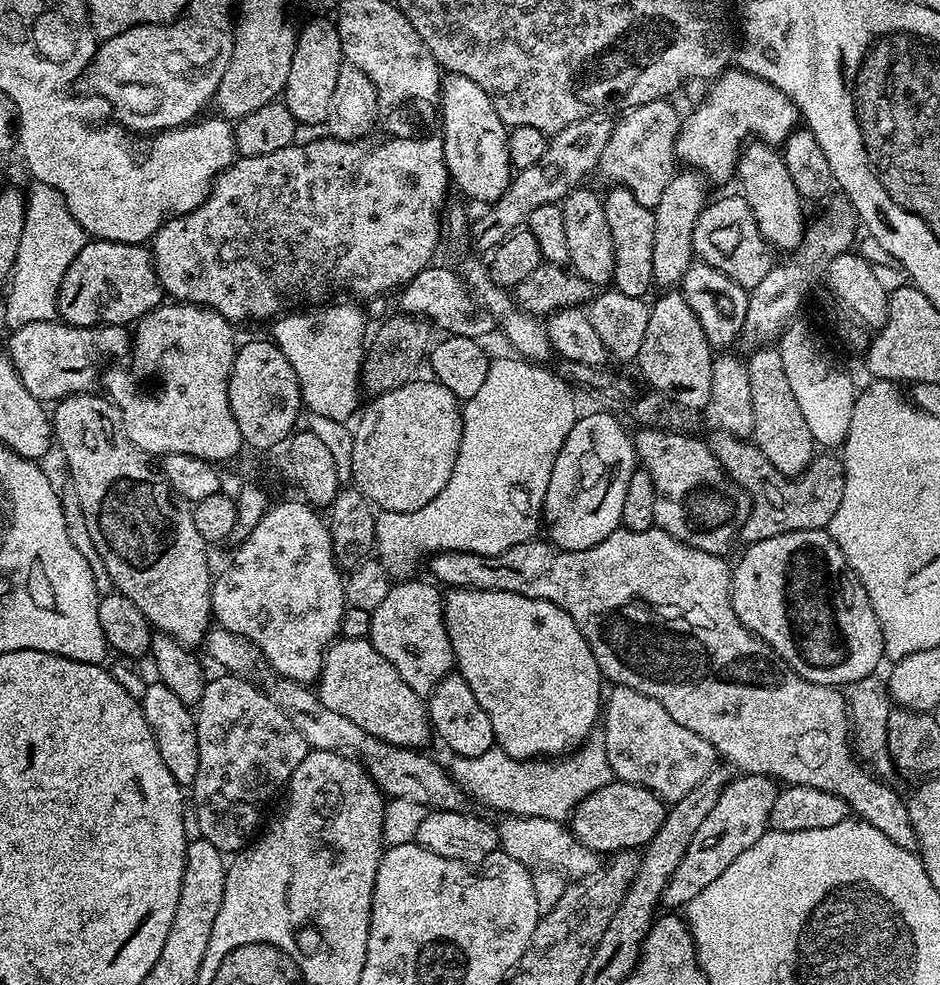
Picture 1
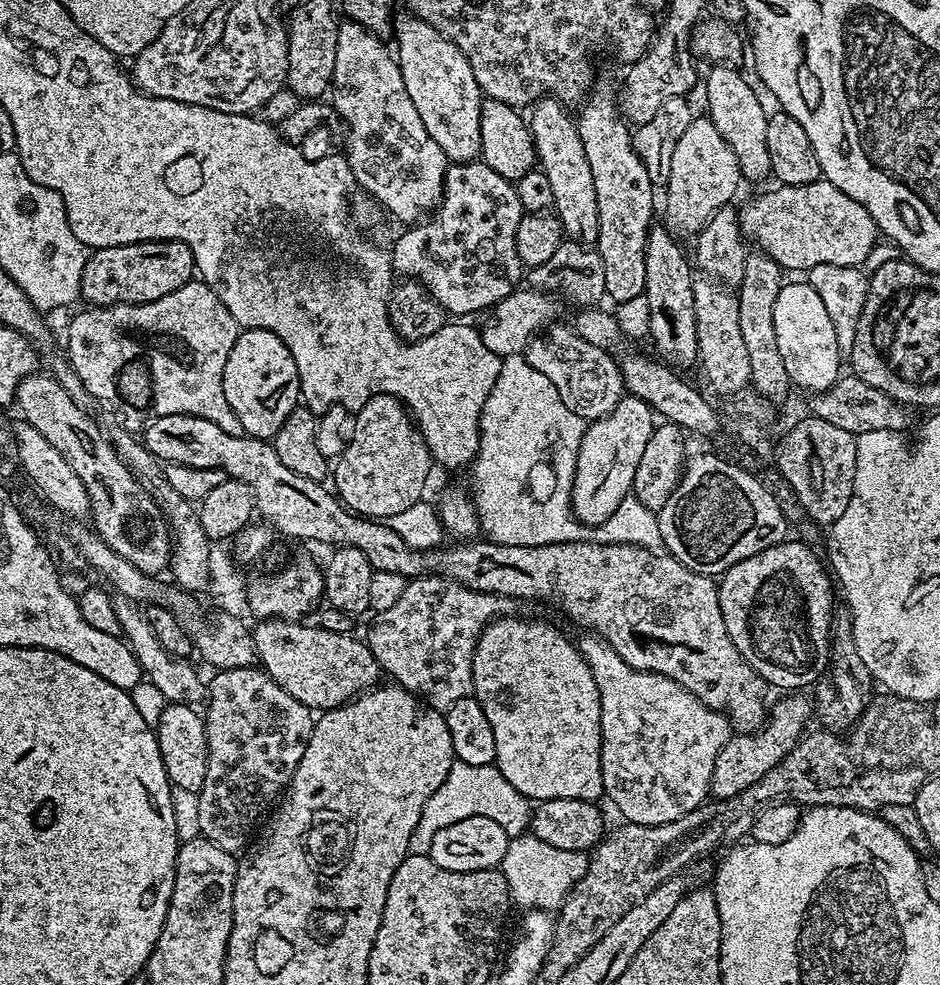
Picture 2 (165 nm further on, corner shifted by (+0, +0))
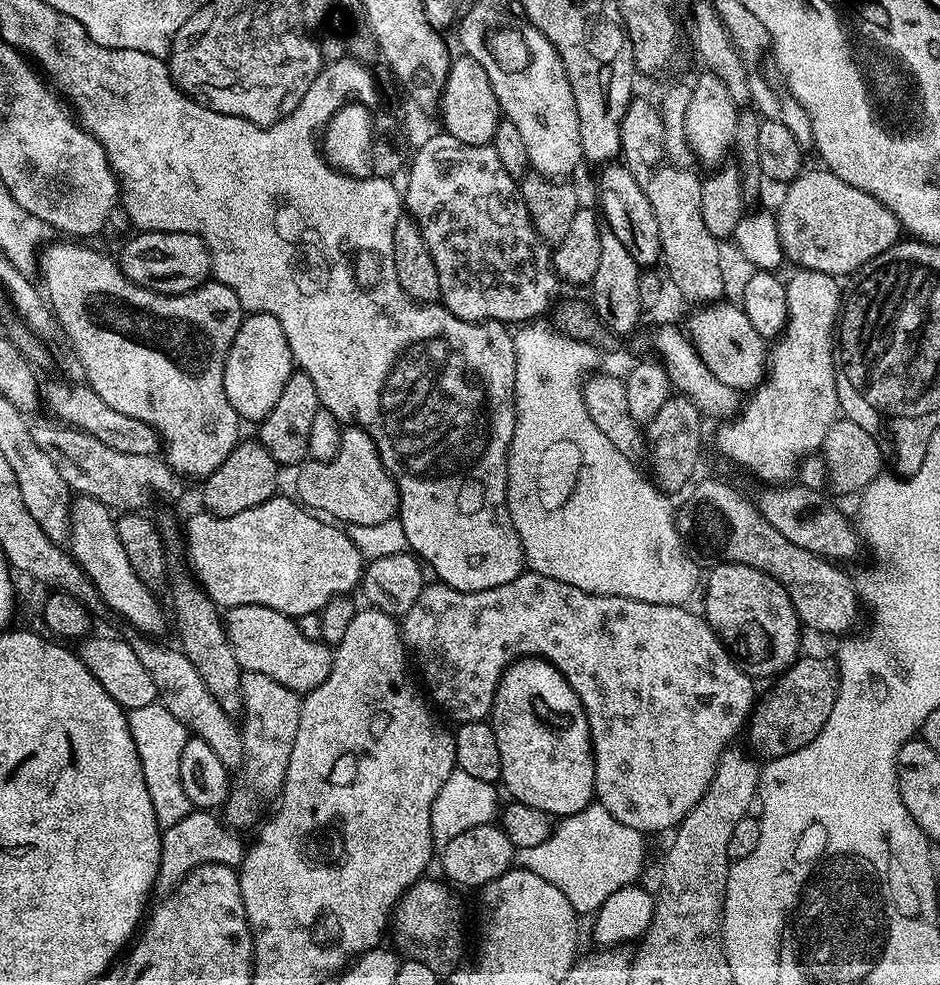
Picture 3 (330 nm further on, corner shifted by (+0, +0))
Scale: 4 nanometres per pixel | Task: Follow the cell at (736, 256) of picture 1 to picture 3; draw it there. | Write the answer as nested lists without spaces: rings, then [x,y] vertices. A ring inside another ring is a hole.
[[[805,170],[787,185],[788,197],[781,202],[780,212],[775,213],[780,244],[784,248],[785,257],[789,261],[793,260],[796,266],[844,278],[901,239],[900,220],[885,204],[878,202],[878,198],[850,186],[850,182],[842,182],[842,178],[838,178],[830,171],[819,171]]]

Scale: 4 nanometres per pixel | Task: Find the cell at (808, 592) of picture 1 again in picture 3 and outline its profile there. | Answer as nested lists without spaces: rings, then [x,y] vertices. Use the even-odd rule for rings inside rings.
[[[717,563],[713,568],[702,588],[702,615],[708,625],[753,677],[787,673],[802,652],[802,625],[784,587],[770,574],[745,564]]]

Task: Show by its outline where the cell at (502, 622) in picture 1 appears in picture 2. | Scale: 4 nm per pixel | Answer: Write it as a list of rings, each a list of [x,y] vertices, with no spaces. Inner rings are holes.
[[[504,614],[486,625],[476,640],[476,649],[472,659],[472,691],[482,710],[486,710],[486,718],[490,722],[490,730],[494,730],[494,746],[496,747],[495,766],[518,790],[527,796],[529,801],[539,802],[554,798],[574,798],[575,800],[599,801],[604,796],[604,783],[600,769],[600,699],[598,686],[594,686],[594,674],[590,674],[590,666],[586,666],[586,658],[580,653],[579,647],[572,644],[552,624],[544,620],[527,620],[521,614]]]

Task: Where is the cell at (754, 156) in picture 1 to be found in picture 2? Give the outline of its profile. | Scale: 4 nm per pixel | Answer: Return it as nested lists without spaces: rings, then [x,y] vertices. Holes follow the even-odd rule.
[[[717,64],[707,69],[708,77],[703,77],[704,96],[708,99],[707,119],[718,126],[718,134],[726,138],[726,146],[734,150],[734,158],[738,158],[740,175],[745,181],[764,180],[772,176],[770,166],[770,149],[766,147],[766,122],[769,113],[764,112],[764,104],[760,96],[748,85],[748,80],[736,66]]]

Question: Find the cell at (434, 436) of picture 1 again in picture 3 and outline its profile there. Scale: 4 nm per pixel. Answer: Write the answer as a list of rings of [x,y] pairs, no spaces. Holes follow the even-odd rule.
[[[355,426],[345,427],[343,431],[340,449],[333,460],[309,458],[299,465],[295,499],[305,508],[323,514],[341,525],[357,524],[360,528],[376,528],[386,523],[391,516],[393,519],[400,511],[400,495],[396,483],[382,466],[370,434]]]

